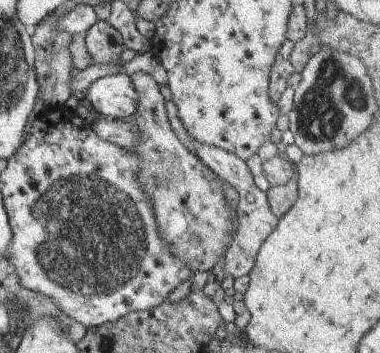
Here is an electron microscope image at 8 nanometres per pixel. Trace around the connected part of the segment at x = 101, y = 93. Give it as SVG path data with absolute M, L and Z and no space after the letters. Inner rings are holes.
M125 73L97 79L81 97L95 112L116 120L132 119L139 105L132 77Z

